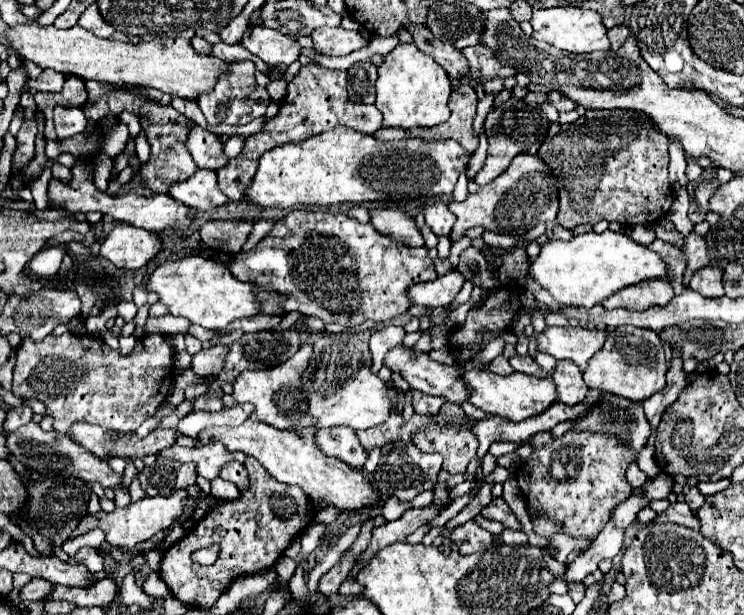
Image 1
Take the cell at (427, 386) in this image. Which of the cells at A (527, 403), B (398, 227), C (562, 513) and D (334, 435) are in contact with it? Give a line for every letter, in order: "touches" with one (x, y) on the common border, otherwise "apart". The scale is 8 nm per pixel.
A: touches (464, 384)
B: apart
C: apart
D: apart

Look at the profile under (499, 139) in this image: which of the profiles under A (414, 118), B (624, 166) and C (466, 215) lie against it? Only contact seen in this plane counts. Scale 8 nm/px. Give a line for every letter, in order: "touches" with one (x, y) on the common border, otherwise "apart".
A: apart
B: touches (544, 138)
C: touches (508, 166)

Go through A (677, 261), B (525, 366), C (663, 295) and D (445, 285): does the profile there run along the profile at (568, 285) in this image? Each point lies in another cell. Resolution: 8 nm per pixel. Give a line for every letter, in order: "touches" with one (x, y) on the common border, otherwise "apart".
A: touches (661, 258)
B: apart
C: touches (634, 285)
D: apart

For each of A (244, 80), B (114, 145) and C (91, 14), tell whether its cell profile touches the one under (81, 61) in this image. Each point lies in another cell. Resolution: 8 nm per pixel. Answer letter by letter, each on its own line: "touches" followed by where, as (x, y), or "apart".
A: touches (214, 84)
B: apart
C: touches (92, 32)

